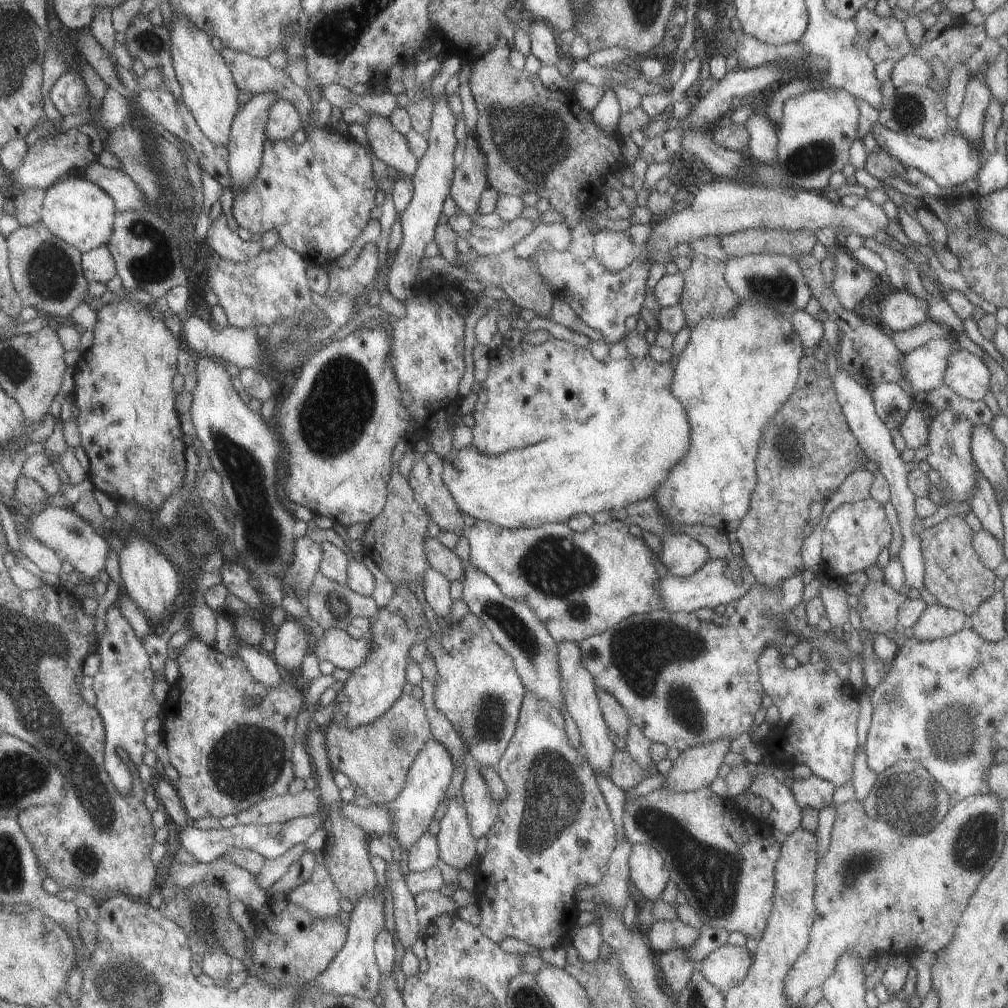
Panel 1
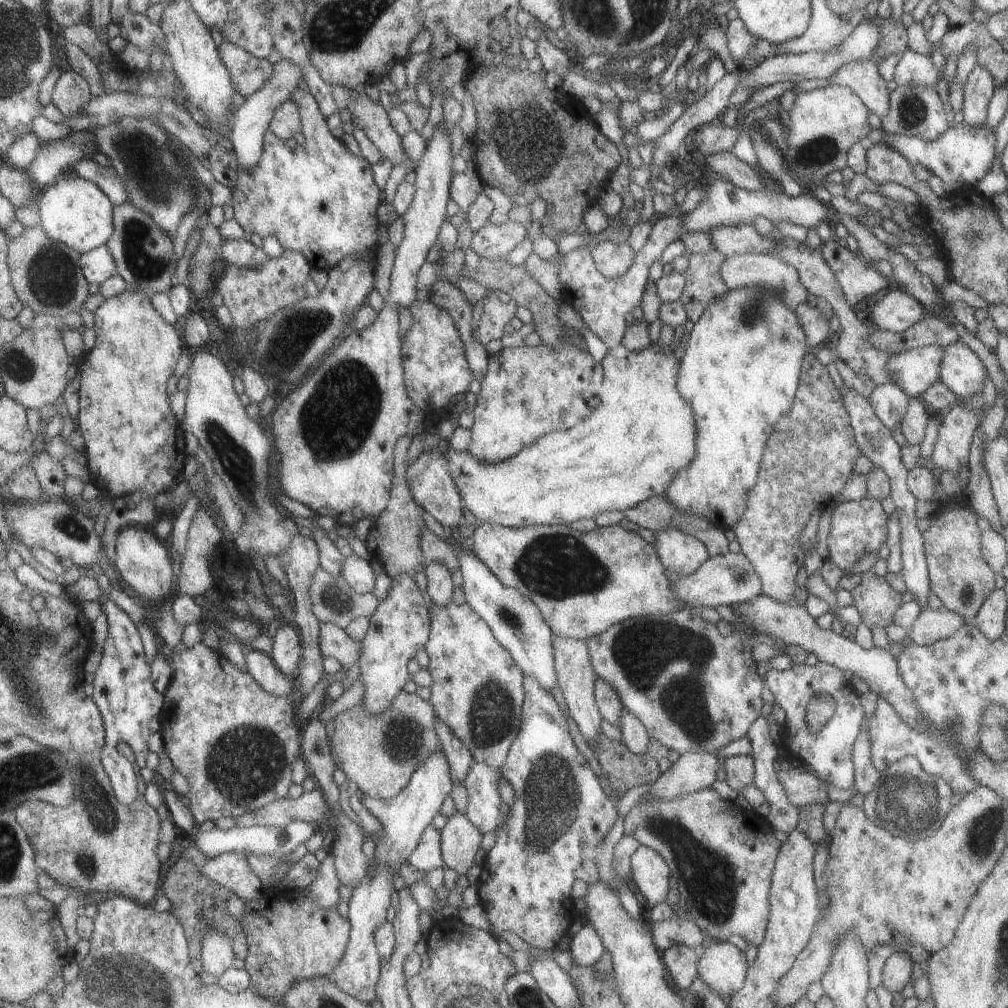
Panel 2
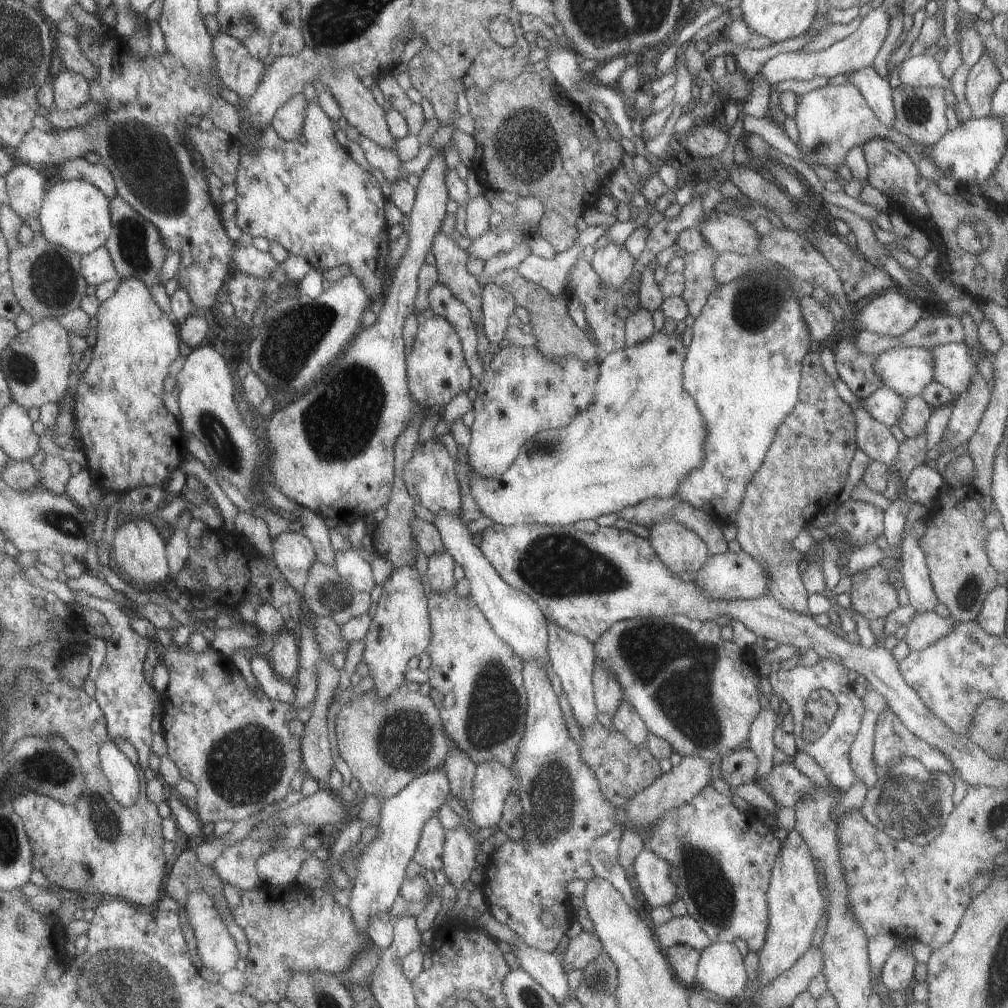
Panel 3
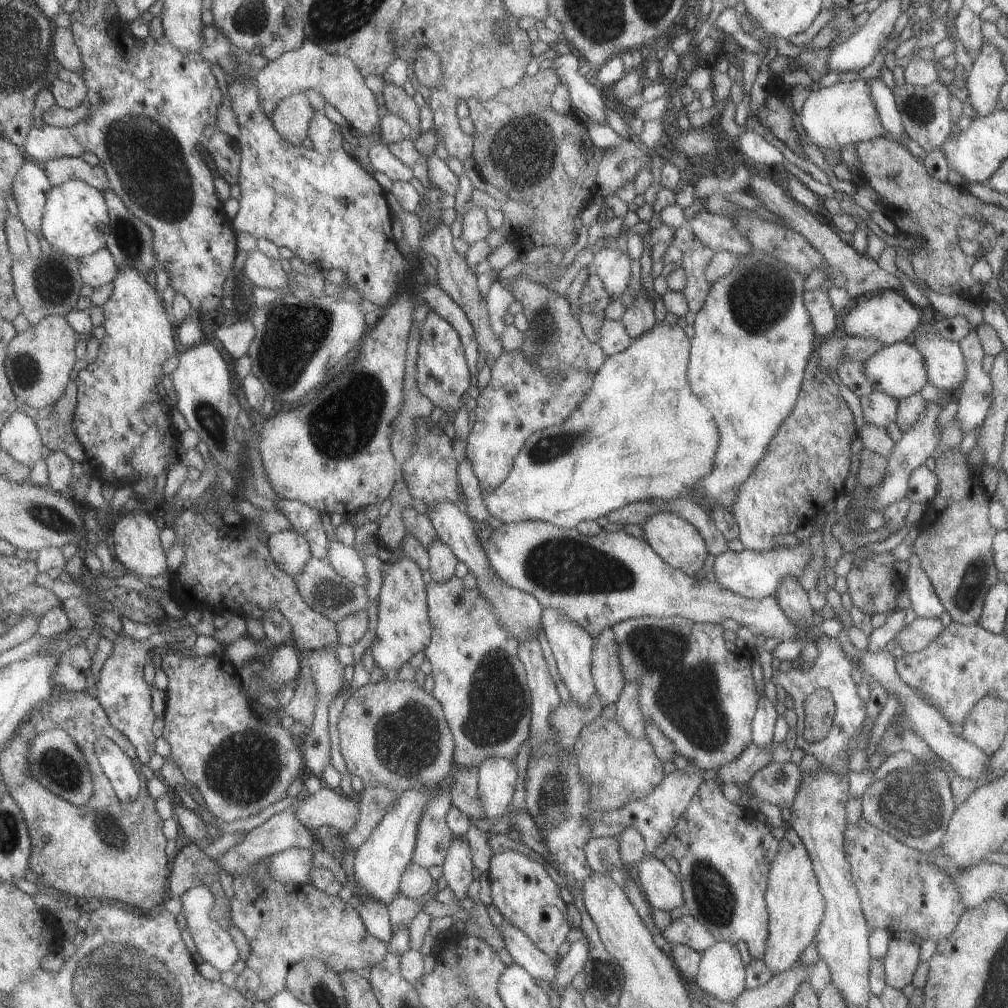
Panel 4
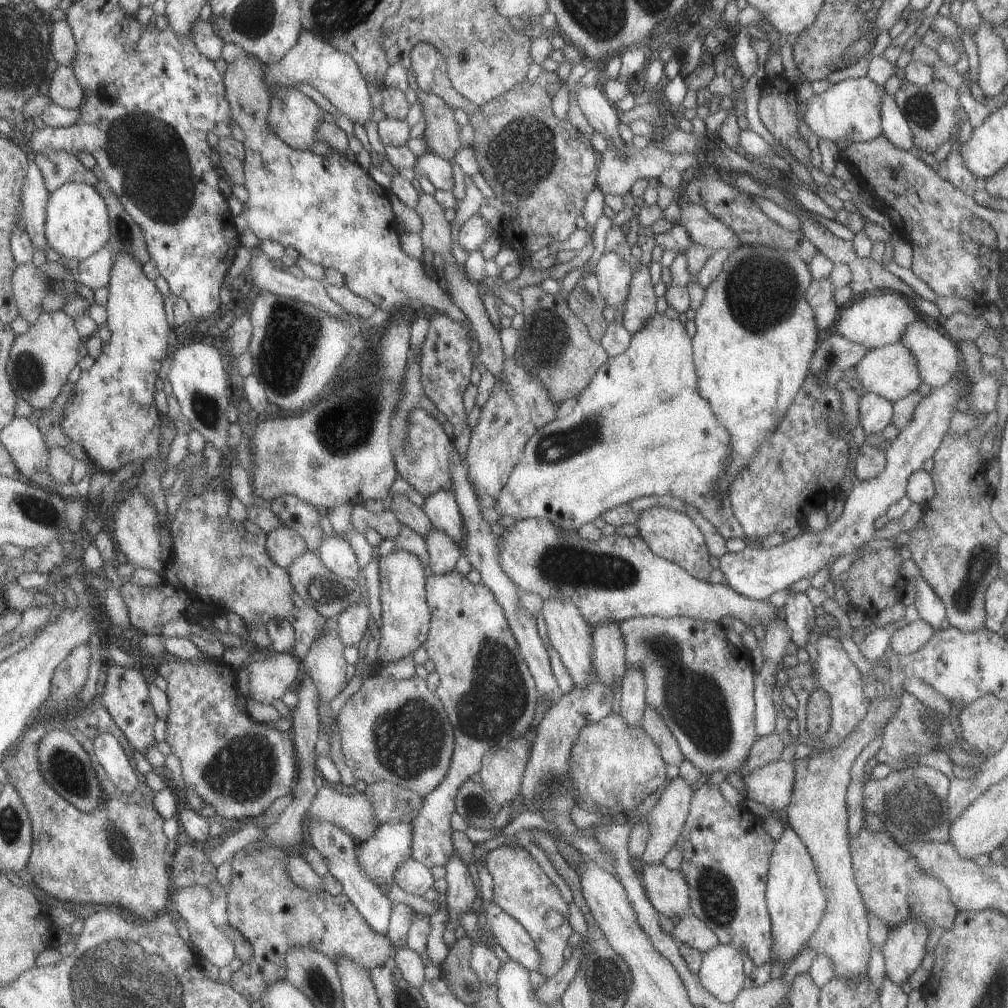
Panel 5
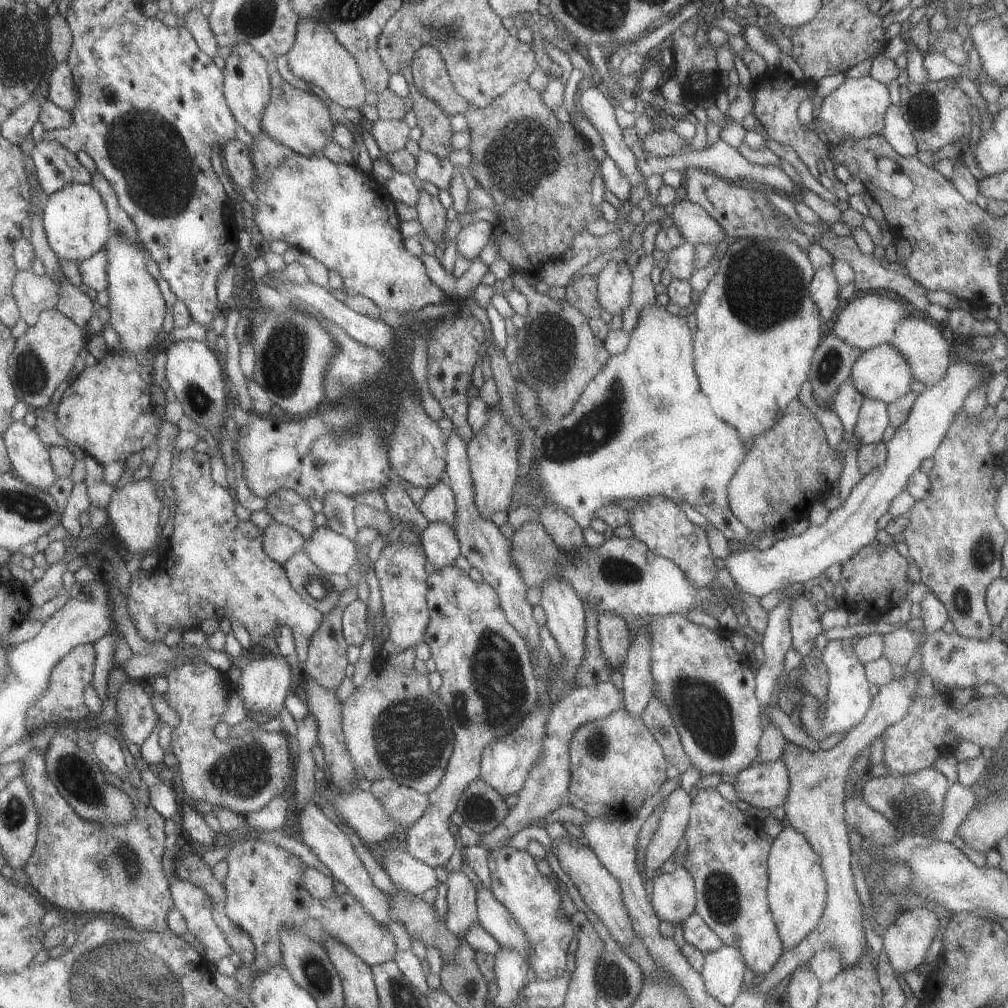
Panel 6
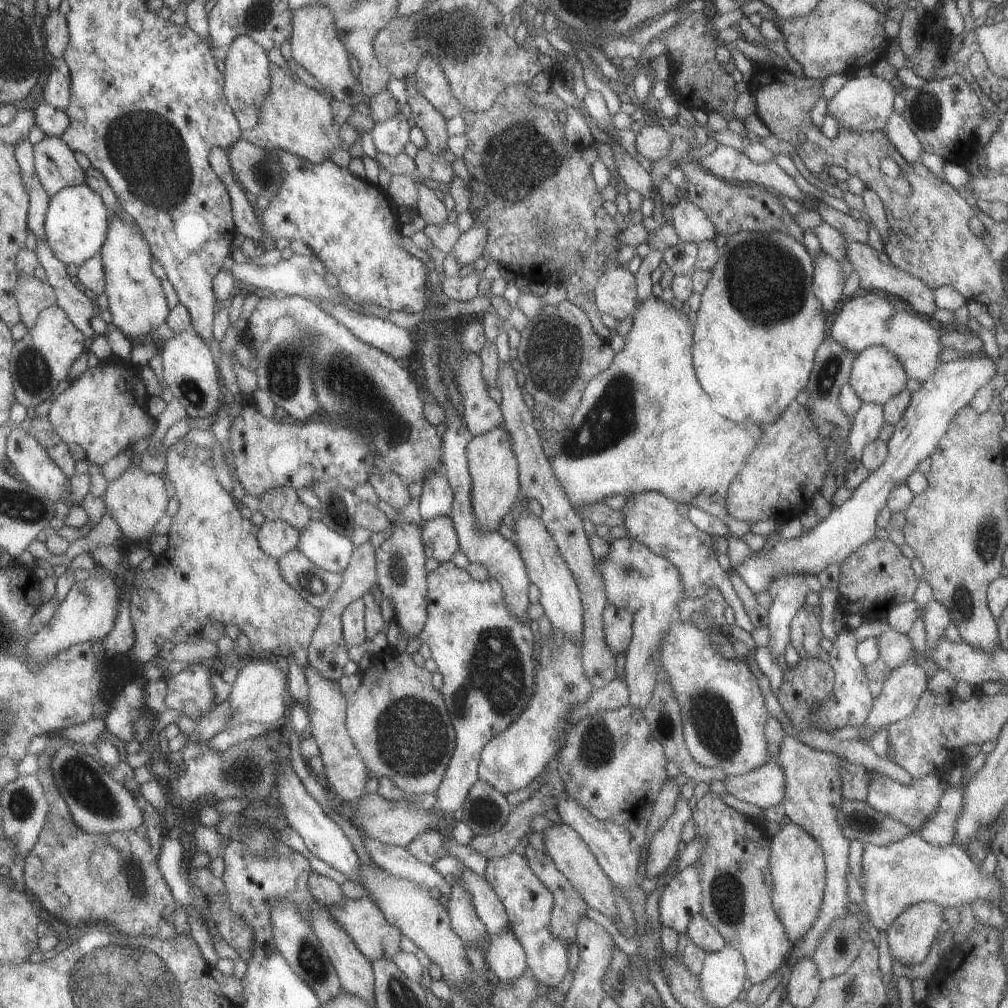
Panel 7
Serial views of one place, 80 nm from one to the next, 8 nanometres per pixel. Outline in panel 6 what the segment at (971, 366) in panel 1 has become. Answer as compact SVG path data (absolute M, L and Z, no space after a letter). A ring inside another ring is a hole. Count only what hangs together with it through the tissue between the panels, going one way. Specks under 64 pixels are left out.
M909 312L909 315L902 318L893 329L889 344L905 359L912 378L924 385L936 383L951 364L947 352L947 348L951 347L949 336L941 326L932 326L920 318L920 314Z

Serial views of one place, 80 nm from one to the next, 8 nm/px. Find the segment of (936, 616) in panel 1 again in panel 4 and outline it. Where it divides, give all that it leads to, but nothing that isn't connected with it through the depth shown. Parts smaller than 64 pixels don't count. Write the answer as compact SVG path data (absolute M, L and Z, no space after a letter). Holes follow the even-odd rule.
M916 617L911 623L903 625L894 638L903 652L912 653L925 648L942 628L938 618Z

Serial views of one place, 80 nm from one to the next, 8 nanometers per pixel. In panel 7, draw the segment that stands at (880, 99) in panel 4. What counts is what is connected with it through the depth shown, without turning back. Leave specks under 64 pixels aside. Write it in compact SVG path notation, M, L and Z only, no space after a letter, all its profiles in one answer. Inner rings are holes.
M893 111L887 122L882 128L882 133L887 137L887 140L893 145L893 148L907 162L915 162L919 160L919 154L922 152L917 137L905 122L905 119Z

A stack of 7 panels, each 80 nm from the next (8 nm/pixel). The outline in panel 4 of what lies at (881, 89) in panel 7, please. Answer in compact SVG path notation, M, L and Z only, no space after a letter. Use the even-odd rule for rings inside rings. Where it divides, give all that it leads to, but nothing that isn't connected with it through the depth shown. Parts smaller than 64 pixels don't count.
M857 79L851 82L838 81L829 87L822 87L811 91L803 102L799 114L795 115L795 123L798 132L805 134L812 143L828 151L836 151L843 146L856 145L861 141L868 141L872 138L887 137L901 143L918 161L921 162L925 156L924 150L911 139L897 139L888 135L879 119L873 106L866 80Z

